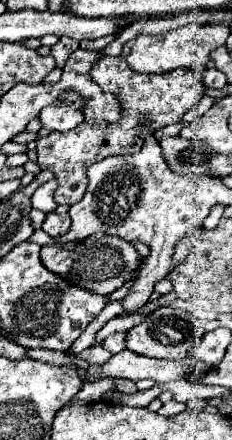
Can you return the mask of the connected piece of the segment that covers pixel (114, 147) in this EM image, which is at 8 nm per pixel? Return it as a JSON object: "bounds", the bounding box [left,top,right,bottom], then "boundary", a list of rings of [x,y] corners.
{"bounds":[37,56,203,205],"boundary":[[[103,56],[101,61],[95,61],[95,67],[91,67],[91,77],[95,83],[99,83],[103,93],[113,93],[119,99],[123,117],[115,125],[105,127],[95,127],[83,121],[71,131],[51,131],[47,137],[37,139],[37,163],[41,165],[41,169],[53,171],[59,183],[55,191],[55,201],[59,205],[73,205],[83,199],[83,193],[87,189],[85,171],[91,163],[101,161],[109,155],[137,153],[143,147],[143,121],[151,121],[147,127],[151,133],[165,125],[177,123],[181,121],[183,113],[191,109],[203,95],[203,81],[191,69],[175,69],[161,75],[143,75],[133,71],[121,56]]]}

